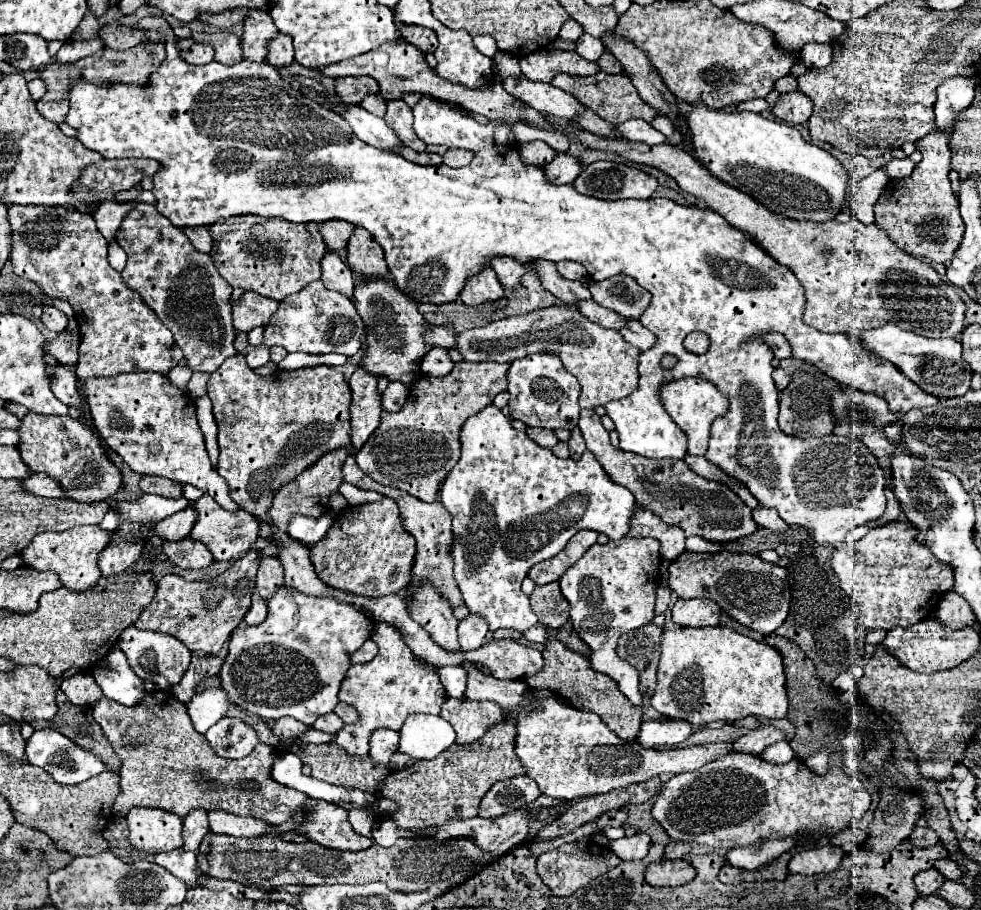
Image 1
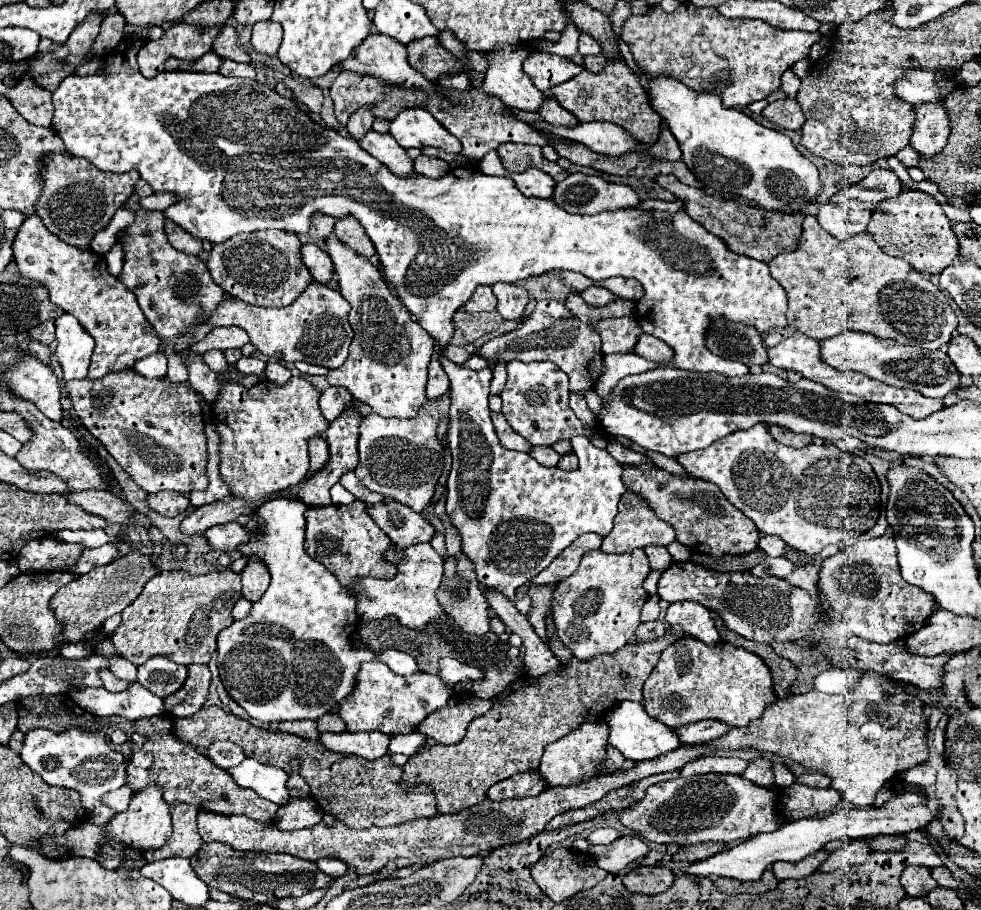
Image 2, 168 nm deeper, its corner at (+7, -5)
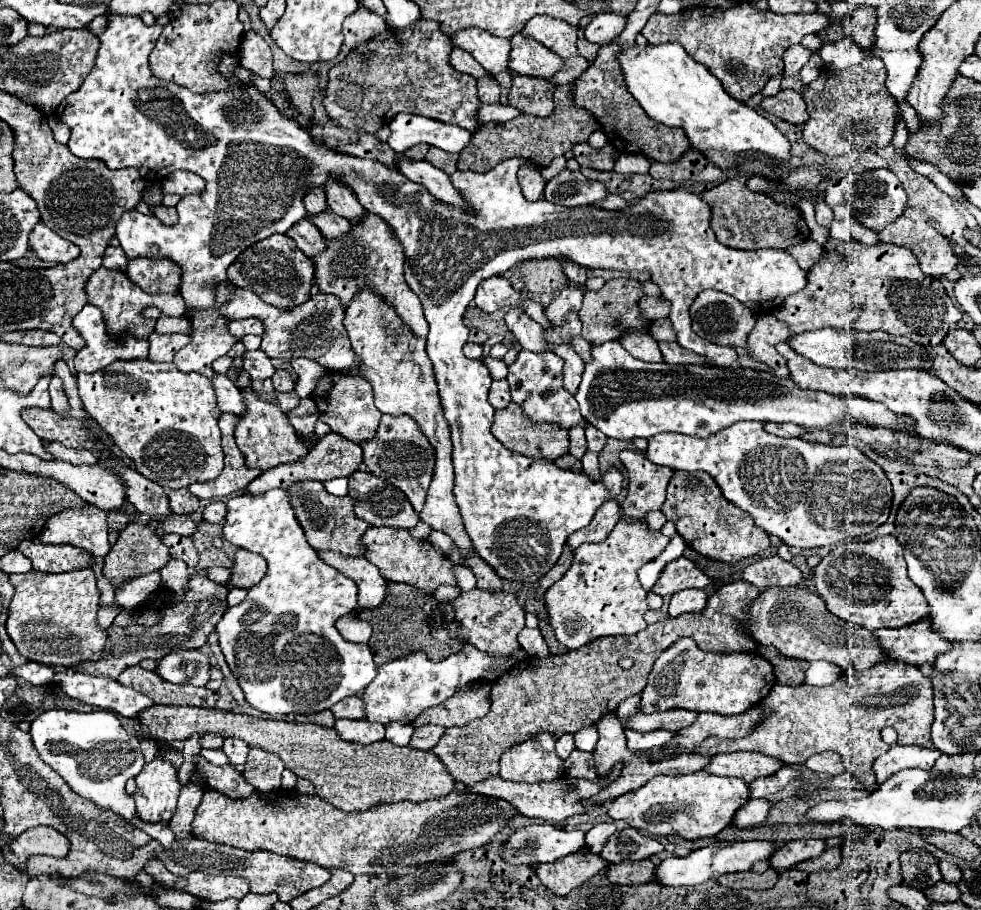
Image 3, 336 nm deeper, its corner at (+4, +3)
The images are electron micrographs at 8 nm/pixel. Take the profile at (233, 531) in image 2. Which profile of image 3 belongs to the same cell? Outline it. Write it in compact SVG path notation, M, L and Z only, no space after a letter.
M210 502L206 508L204 508L204 520L206 522L222 522L226 518L226 504L224 502Z

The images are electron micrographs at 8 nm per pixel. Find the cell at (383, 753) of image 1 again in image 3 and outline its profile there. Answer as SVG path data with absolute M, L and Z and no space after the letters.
M336 720L334 728L338 736L342 736L342 740L362 746L384 740L384 726L366 720Z

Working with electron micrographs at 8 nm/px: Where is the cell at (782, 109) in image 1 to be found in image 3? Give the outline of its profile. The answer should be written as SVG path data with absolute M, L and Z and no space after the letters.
M780 90L776 96L764 98L760 106L772 114L778 116L790 124L804 124L808 120L808 110L802 100L802 94L796 90Z

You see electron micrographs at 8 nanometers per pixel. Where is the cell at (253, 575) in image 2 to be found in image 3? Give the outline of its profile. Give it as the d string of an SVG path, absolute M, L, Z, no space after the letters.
M238 550L230 584L236 588L250 590L262 580L262 576L266 576L266 560L248 550Z

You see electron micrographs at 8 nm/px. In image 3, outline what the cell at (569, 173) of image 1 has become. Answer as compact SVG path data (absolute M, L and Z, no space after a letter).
M534 162L522 164L522 168L518 170L518 182L522 186L526 200L540 200L542 198L542 192L546 188L546 180L542 178L542 168L538 164L534 164Z

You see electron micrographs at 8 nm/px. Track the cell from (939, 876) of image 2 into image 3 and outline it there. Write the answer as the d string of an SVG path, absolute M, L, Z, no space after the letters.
M940 860L938 864L940 864L940 872L942 872L942 878L944 878L946 882L958 884L958 882L962 880L962 872L960 872L960 868L958 868L954 862L950 862L950 860Z

